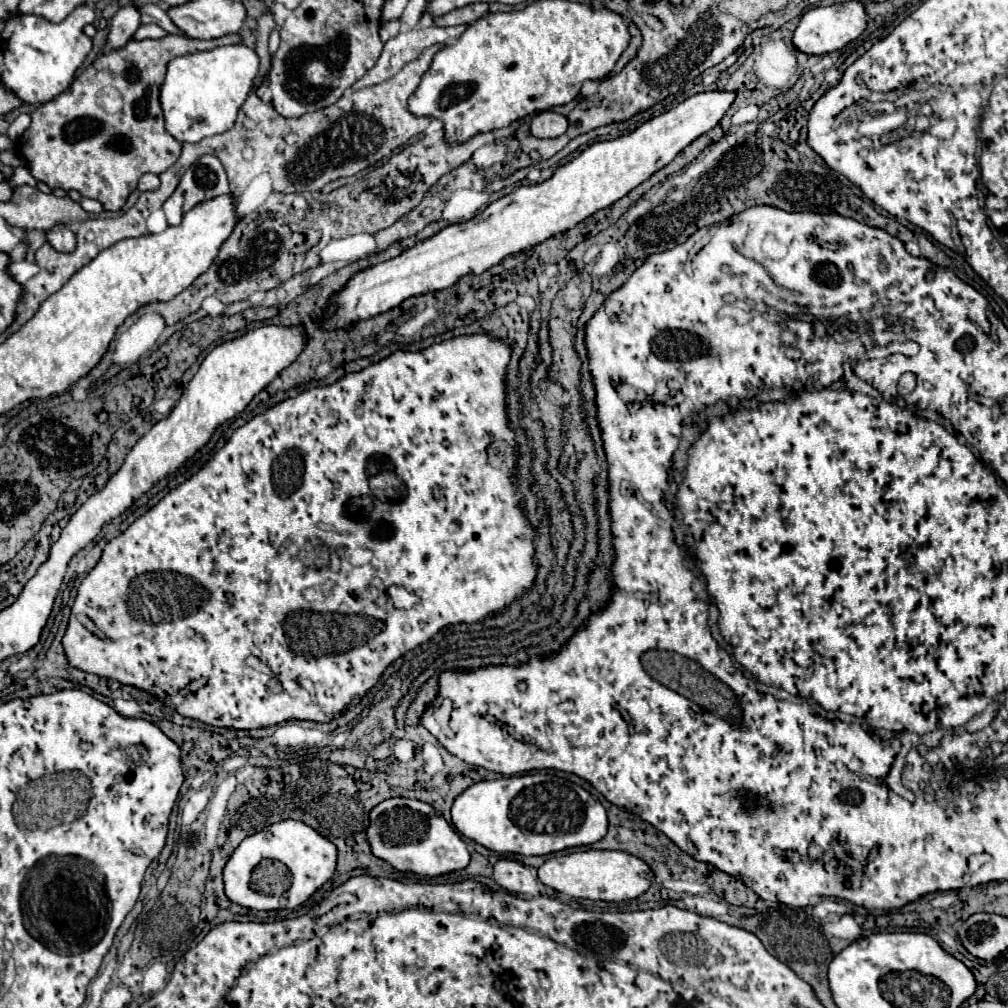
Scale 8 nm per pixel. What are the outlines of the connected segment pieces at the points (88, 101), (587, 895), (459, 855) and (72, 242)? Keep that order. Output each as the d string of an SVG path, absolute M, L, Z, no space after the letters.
M238 33L210 41L190 39L184 35L166 35L162 39L132 39L120 51L100 55L90 67L82 71L78 79L74 79L68 91L60 93L56 99L44 103L32 113L32 123L18 141L30 175L36 181L46 183L50 189L76 189L82 197L100 201L104 211L120 211L144 173L164 173L182 151L182 143L168 135L164 127L164 111L160 107L160 83L164 83L164 71L168 63L180 55L212 51L222 45L238 43L242 43Z
M576 851L560 857L550 857L538 867L538 879L560 893L576 899L600 899L600 901L624 901L642 895L652 883L650 867L624 851Z
M390 797L378 803L370 811L370 825L366 829L366 837L372 853L378 859L390 863L396 871L436 877L442 873L464 869L470 863L470 853L460 835L442 815L438 815L432 805L418 799Z
M58 225L52 231L48 231L46 239L56 251L74 251L76 249L76 235L64 225Z

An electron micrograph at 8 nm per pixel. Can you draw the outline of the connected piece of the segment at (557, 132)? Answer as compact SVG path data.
M542 111L532 119L530 133L534 137L546 139L546 137L560 137L568 129L568 119L554 111Z

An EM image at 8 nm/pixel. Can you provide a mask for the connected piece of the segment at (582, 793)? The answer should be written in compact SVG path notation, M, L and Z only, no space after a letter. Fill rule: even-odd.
M562 771L478 781L454 799L452 823L458 833L496 853L546 855L570 847L592 845L608 831L602 803Z

